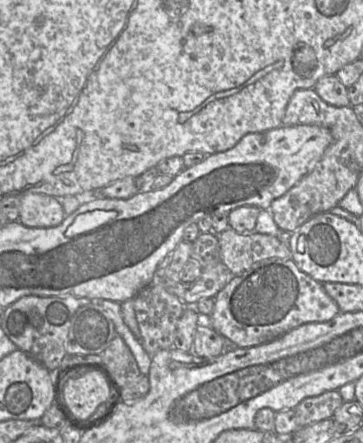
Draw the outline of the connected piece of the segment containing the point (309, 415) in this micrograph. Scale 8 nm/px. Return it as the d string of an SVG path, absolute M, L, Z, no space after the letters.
M338 390L324 392L303 399L295 408L298 427L304 427L332 418L336 409L344 403Z

